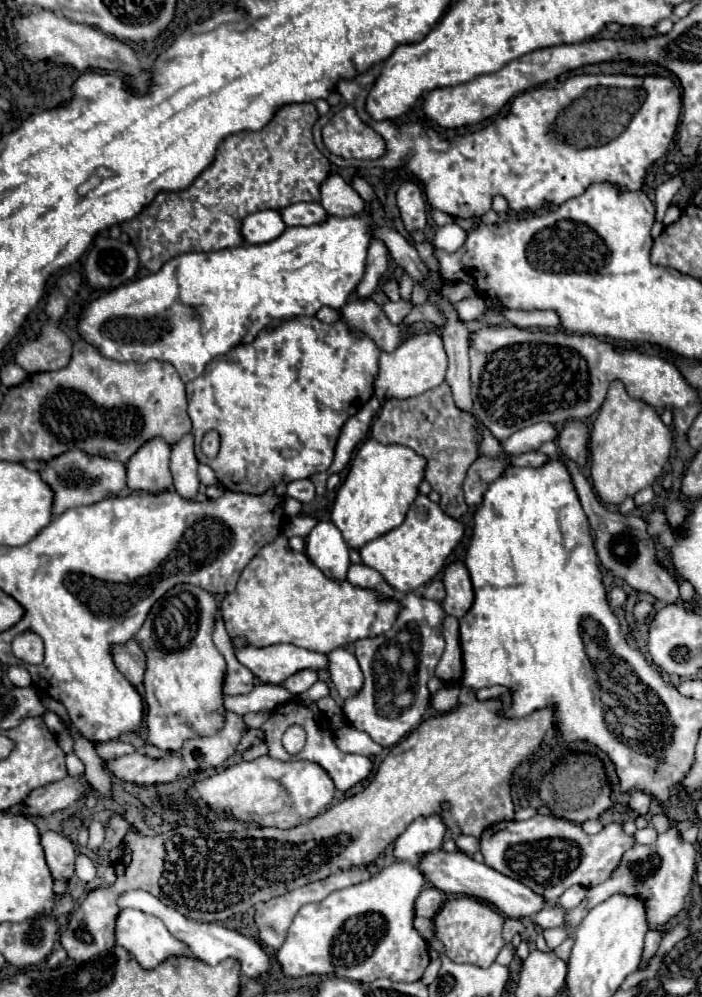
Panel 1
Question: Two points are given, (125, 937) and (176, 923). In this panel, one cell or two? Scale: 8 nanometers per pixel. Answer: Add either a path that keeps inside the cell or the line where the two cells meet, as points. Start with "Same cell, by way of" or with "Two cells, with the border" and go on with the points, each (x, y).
Two cells, with the border (122, 908), (136, 909), (161, 919), (171, 932), (171, 935), (187, 945), (188, 956)

